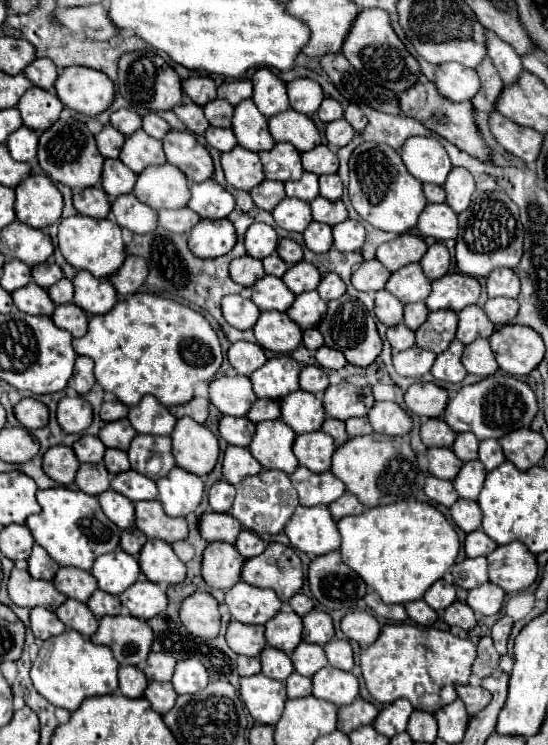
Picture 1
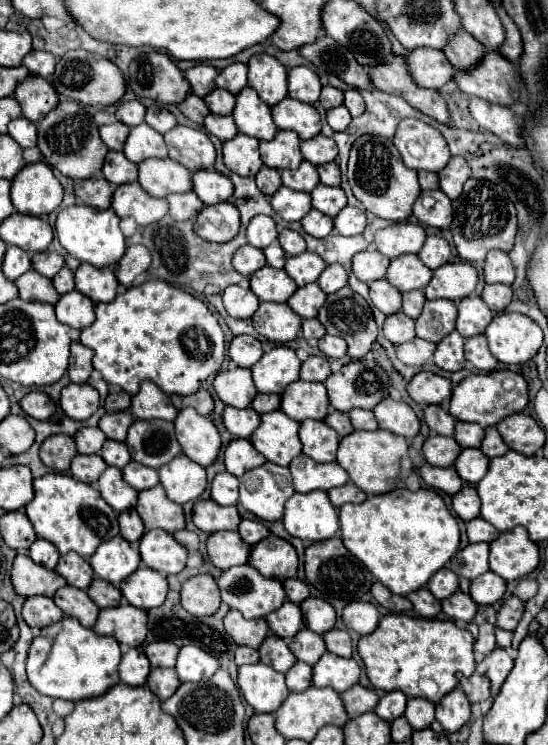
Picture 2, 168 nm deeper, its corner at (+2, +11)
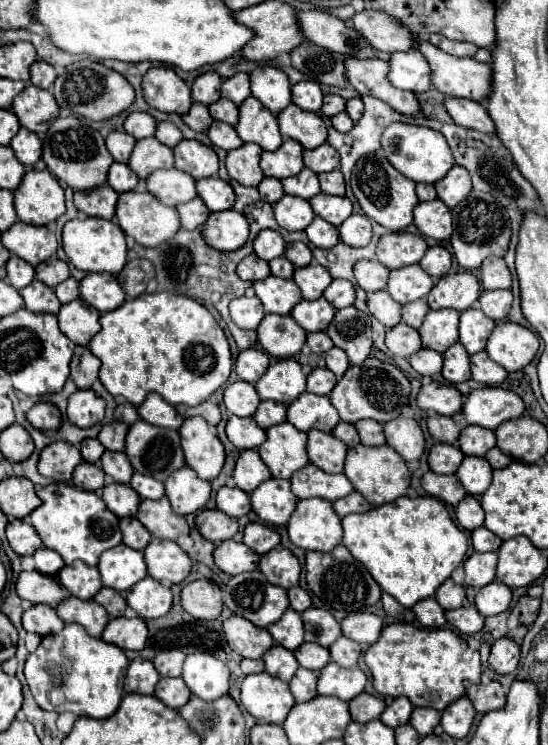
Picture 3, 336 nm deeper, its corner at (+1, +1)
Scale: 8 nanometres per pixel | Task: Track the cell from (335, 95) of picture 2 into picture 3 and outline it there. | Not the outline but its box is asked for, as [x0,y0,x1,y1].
[321,95,345,117]

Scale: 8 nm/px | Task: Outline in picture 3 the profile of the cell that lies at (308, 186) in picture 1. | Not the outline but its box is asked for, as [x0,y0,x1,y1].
[281,167,321,199]

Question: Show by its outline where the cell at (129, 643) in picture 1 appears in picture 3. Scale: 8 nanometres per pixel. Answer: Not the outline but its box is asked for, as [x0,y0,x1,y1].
[103,617,147,651]

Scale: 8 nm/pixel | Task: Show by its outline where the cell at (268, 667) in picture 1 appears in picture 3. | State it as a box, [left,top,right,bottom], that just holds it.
[263,645,299,683]

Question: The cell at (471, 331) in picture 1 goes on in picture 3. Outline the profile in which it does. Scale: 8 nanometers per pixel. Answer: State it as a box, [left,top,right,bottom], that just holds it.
[459,307,495,355]

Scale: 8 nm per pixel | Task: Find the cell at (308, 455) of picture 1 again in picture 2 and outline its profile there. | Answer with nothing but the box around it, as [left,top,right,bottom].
[300,419,340,463]

